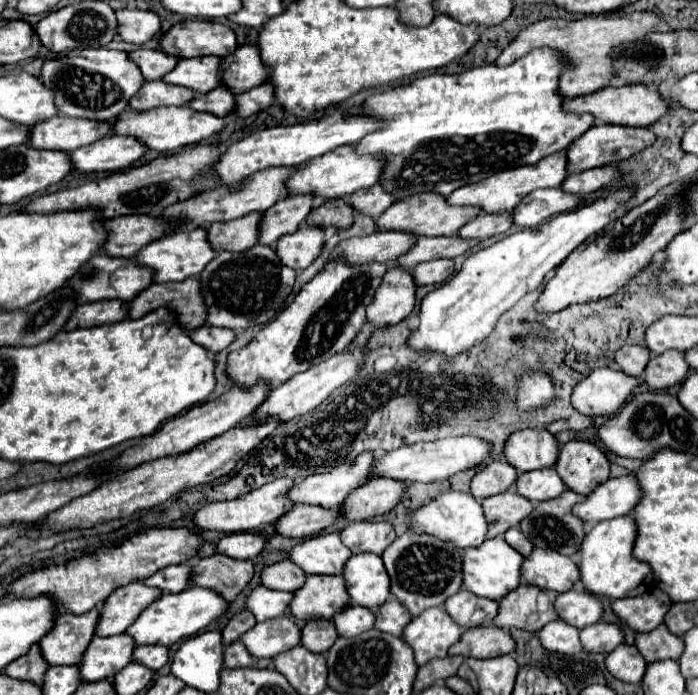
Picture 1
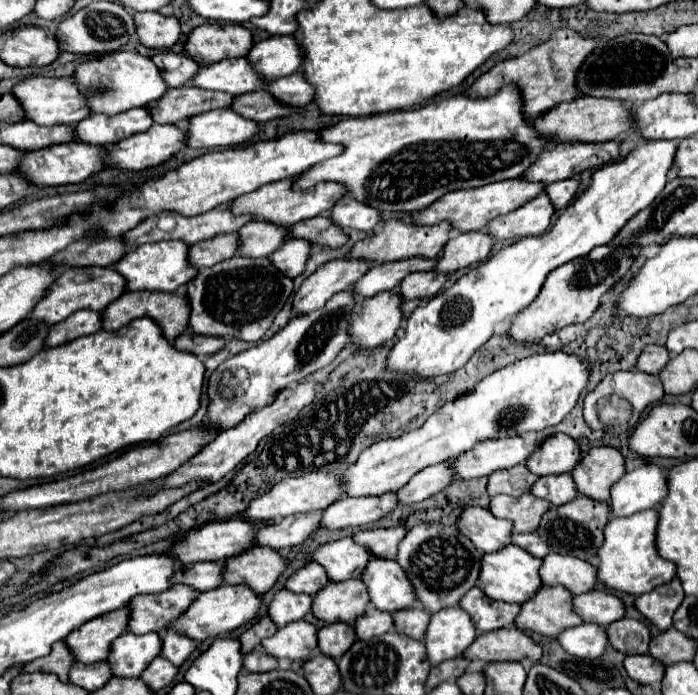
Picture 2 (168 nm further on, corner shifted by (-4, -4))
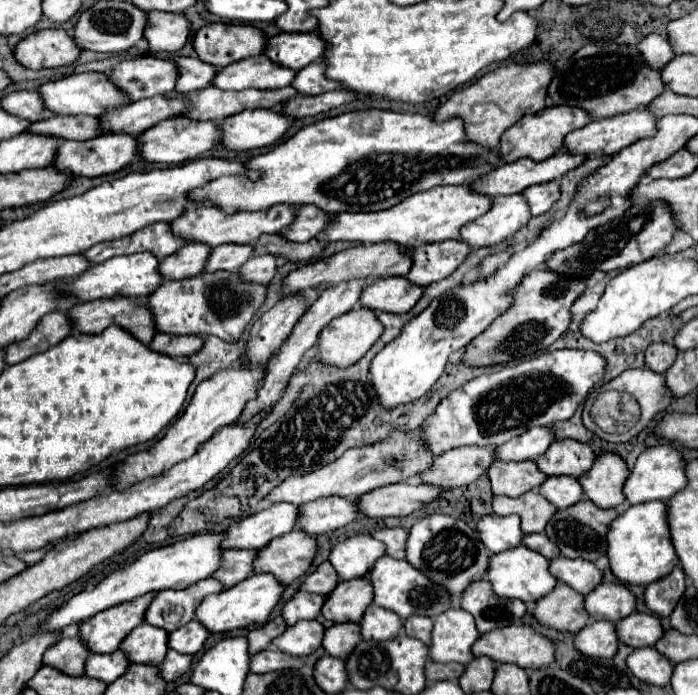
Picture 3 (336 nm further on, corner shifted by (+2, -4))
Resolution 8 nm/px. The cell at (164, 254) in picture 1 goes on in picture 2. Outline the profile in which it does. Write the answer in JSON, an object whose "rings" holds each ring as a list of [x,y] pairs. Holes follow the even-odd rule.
{"rings":[[[169,240],[163,244],[143,244],[133,252],[127,252],[115,270],[127,280],[127,290],[163,290],[163,292],[177,292],[189,280],[195,278],[197,268],[189,262],[189,248],[187,244],[179,244],[179,240]]]}

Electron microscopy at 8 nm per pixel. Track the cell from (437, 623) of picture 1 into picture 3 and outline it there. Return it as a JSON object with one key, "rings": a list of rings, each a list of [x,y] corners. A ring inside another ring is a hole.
{"rings":[[[449,608],[447,612],[443,612],[441,616],[435,618],[435,626],[433,626],[433,644],[431,644],[431,658],[435,662],[459,662],[459,664],[469,664],[475,656],[471,654],[471,646],[473,642],[479,638],[475,620],[469,612],[465,612],[463,608]]]}

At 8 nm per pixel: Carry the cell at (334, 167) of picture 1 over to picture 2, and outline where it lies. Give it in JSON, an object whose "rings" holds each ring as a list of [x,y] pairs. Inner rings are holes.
{"rings":[[[295,178],[271,182],[255,192],[239,196],[231,208],[235,214],[253,214],[253,218],[257,218],[257,220],[269,220],[273,224],[287,228],[291,224],[297,224],[299,220],[327,214],[327,208],[331,208],[331,204],[335,204],[335,200],[347,196],[347,188],[343,188],[343,184],[335,184],[335,182],[315,184],[315,188],[307,188],[307,192],[299,192],[299,190],[291,188],[291,184],[295,184]]]}

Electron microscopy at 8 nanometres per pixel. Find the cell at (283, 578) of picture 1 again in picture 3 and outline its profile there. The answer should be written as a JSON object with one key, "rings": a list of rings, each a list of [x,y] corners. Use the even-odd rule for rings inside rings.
{"rings":[[[323,562],[313,574],[309,574],[309,576],[305,578],[305,582],[301,584],[301,590],[329,596],[329,592],[333,592],[335,584],[339,584],[339,576],[337,576],[333,564]]]}

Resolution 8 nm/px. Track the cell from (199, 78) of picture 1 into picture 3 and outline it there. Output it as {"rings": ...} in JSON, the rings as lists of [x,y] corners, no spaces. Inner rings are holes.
{"rings":[[[253,56],[221,68],[213,80],[213,86],[223,90],[271,90],[289,86],[295,74],[297,72],[293,72],[291,68],[273,64],[267,56]]]}

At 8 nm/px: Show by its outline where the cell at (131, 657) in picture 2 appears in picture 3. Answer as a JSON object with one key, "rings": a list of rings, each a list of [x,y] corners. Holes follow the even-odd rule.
{"rings":[[[141,624],[133,628],[131,634],[123,640],[121,650],[127,652],[131,662],[159,666],[169,650],[169,634],[165,628]]]}

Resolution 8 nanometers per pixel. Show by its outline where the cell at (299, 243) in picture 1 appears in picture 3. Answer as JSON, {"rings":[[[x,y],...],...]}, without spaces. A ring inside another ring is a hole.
{"rings":[[[269,254],[253,256],[245,266],[241,266],[237,270],[237,276],[241,276],[241,280],[245,280],[245,282],[267,284],[275,274],[275,260],[277,258],[273,258]]]}

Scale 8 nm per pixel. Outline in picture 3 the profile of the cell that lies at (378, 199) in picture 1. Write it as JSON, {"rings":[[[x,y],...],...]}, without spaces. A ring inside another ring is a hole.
{"rings":[[[311,204],[301,206],[297,208],[295,220],[281,232],[281,236],[291,242],[307,242],[315,238],[319,232],[323,232],[325,224],[329,224],[331,218],[333,218],[331,214],[325,214],[317,206],[311,206]]]}

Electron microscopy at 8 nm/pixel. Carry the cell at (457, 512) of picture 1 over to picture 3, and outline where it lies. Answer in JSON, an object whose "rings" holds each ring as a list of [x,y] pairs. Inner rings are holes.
{"rings":[[[485,516],[477,522],[477,532],[483,544],[493,552],[505,552],[523,542],[523,532],[519,526],[519,516]]]}

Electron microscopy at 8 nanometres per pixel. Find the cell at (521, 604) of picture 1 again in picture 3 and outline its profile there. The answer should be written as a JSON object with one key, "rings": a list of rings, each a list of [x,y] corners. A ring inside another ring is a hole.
{"rings":[[[559,582],[553,592],[537,600],[533,614],[541,624],[573,634],[577,634],[589,622],[589,614],[585,612],[585,596],[563,582]]]}

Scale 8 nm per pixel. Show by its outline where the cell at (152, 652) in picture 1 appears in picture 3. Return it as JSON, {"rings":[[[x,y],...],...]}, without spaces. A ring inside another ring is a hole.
{"rings":[[[191,620],[183,628],[177,628],[169,634],[169,648],[181,652],[181,654],[195,654],[203,648],[205,640],[211,636],[211,632],[201,626],[199,620]]]}

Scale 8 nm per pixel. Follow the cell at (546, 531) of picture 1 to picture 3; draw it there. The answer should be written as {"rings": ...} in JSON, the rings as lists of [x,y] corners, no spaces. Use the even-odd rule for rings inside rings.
{"rings":[[[581,500],[579,504],[573,504],[565,510],[557,510],[557,514],[551,518],[551,522],[545,528],[545,534],[559,546],[561,554],[565,558],[585,558],[595,562],[599,556],[607,552],[607,540],[605,540],[605,528],[617,518],[617,510],[603,510],[597,508],[591,500]]]}

